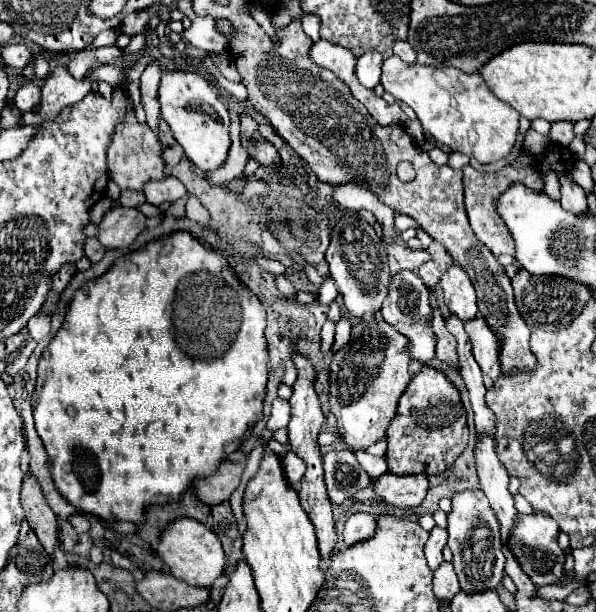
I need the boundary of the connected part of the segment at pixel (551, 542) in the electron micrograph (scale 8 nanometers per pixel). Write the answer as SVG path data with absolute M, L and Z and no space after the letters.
M543 513L521 515L513 527L511 541L509 541L511 551L515 553L523 571L531 577L531 581L535 585L551 585L551 583L559 581L559 575L563 575L565 555L563 555L561 547L557 545L557 533L559 533L557 523L549 515L543 515Z

